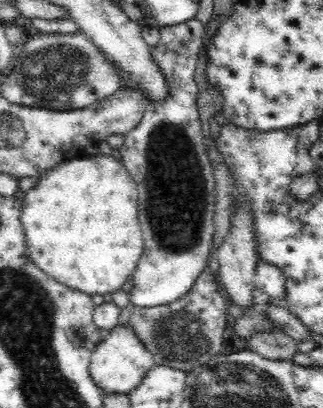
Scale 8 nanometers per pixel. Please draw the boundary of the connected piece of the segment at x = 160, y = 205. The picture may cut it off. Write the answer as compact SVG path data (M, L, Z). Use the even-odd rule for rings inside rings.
M194 17L167 29L160 29L161 40L157 47L151 48L151 58L167 80L169 97L163 103L148 104L139 125L123 135L123 143L118 147L122 164L137 185L138 215L145 237L145 251L132 273L133 288L128 292L130 303L137 308L166 305L183 297L207 265L209 257L213 237L216 182L210 159L207 157L206 141L201 134L201 120L196 105L198 89L193 80L205 28L201 20Z

